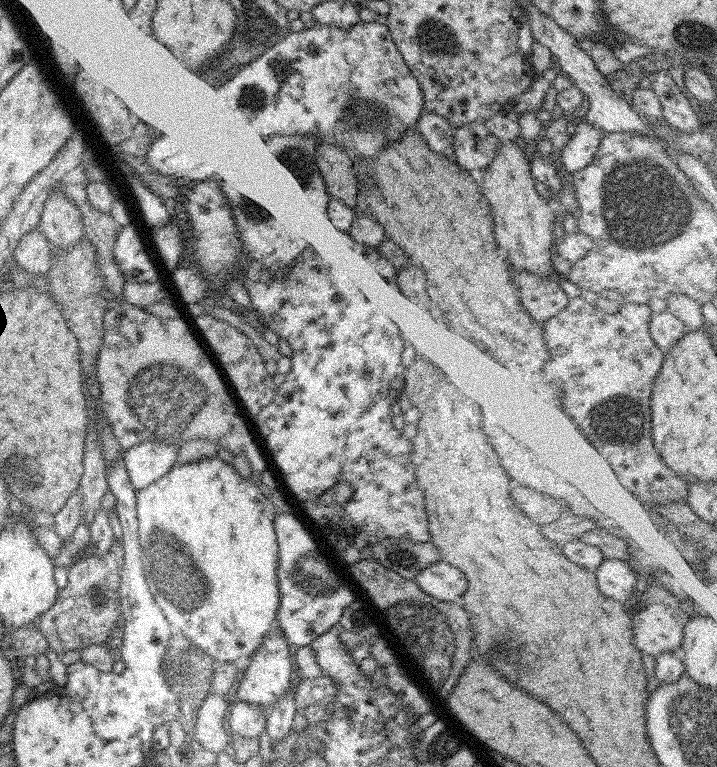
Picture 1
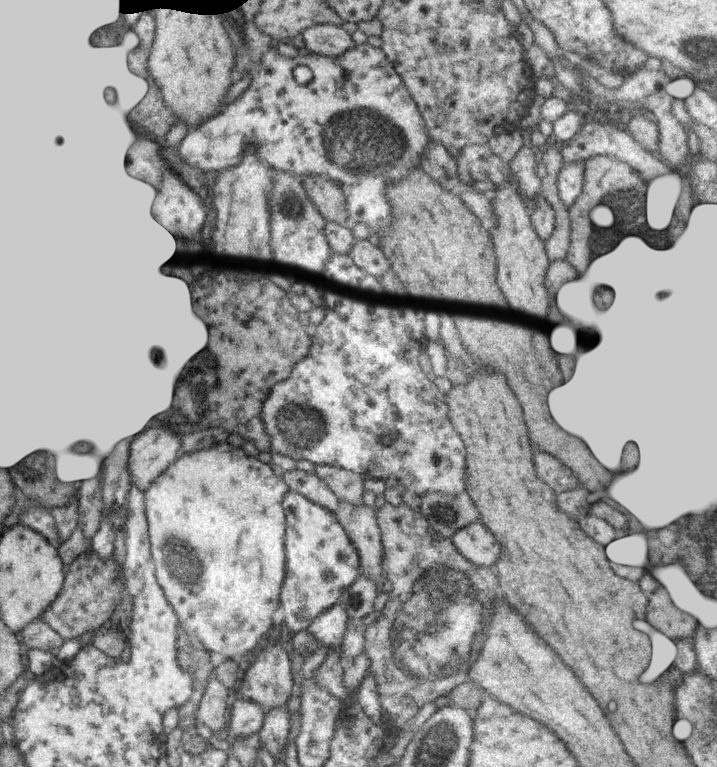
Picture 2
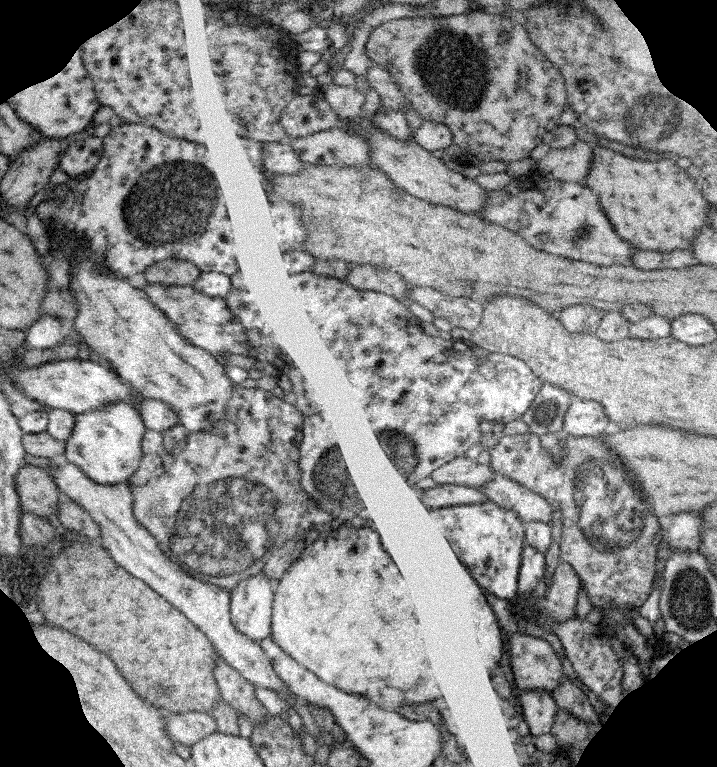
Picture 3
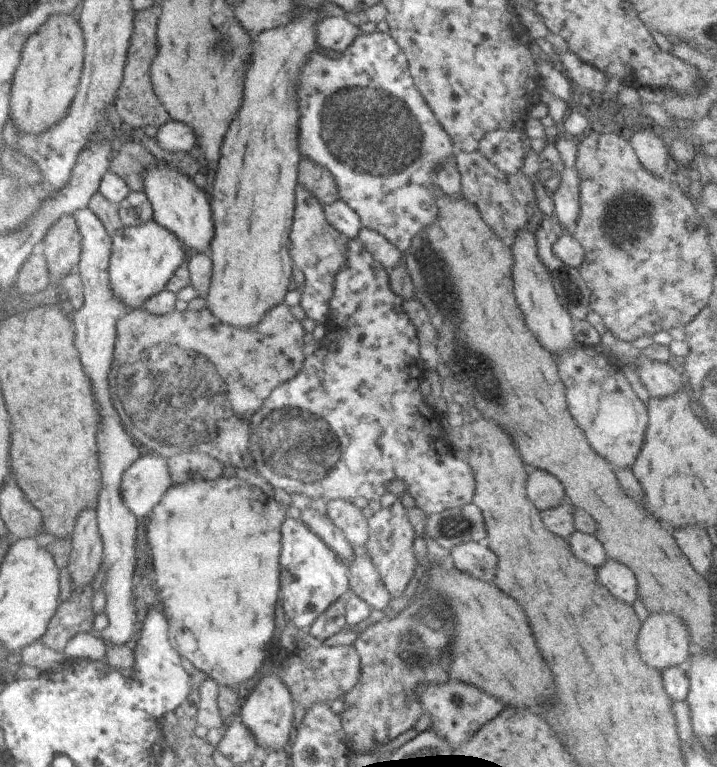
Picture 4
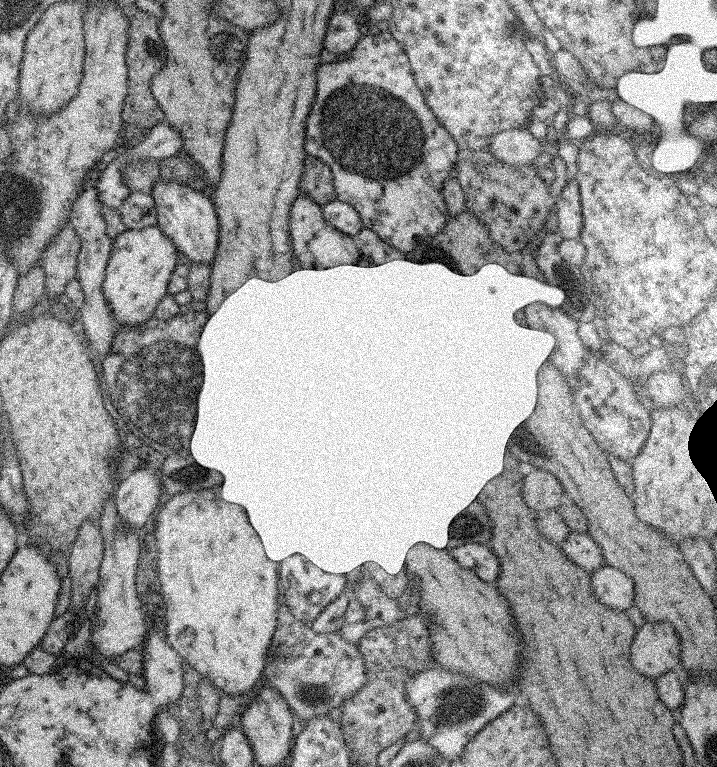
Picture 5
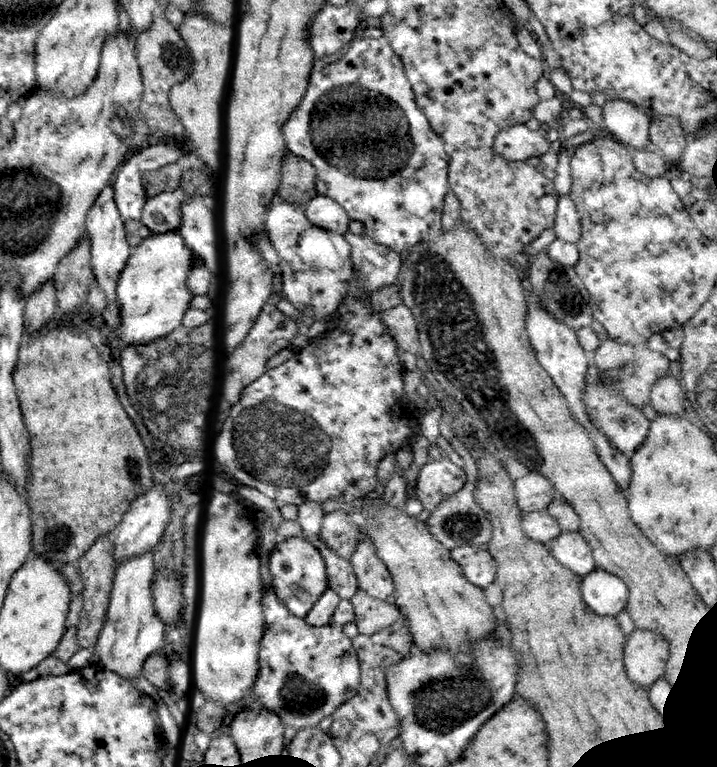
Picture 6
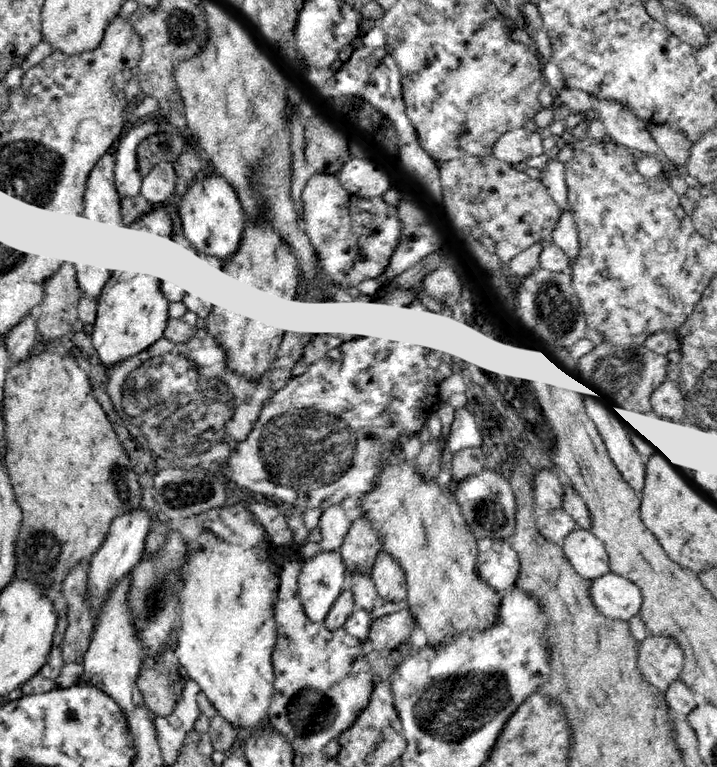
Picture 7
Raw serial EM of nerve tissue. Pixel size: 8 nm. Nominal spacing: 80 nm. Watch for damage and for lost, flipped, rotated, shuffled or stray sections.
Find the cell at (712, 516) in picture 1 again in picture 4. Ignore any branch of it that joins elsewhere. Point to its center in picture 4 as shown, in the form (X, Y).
(694, 541)

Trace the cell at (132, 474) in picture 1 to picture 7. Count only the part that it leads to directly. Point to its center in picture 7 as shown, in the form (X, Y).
(122, 548)

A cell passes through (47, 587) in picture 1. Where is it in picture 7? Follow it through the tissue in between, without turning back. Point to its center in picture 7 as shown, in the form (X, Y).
(22, 635)

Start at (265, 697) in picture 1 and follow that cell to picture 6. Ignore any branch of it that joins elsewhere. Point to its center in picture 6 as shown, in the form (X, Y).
(258, 734)

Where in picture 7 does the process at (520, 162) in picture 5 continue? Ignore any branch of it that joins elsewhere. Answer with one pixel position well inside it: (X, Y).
(514, 148)

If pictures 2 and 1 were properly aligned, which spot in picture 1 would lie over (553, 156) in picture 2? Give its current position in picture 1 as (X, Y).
(557, 135)

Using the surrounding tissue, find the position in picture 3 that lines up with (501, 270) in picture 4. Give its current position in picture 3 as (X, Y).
(401, 194)

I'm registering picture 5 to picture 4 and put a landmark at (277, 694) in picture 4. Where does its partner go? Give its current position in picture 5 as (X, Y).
(277, 694)

